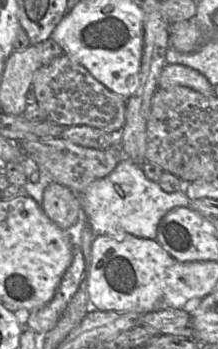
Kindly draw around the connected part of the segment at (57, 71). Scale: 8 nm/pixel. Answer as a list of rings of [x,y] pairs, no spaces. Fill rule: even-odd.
[[[64,53],[35,72],[32,87],[36,102],[45,112],[45,121],[62,127],[87,125],[107,132],[120,131],[125,124],[127,99],[110,91],[84,66]]]

